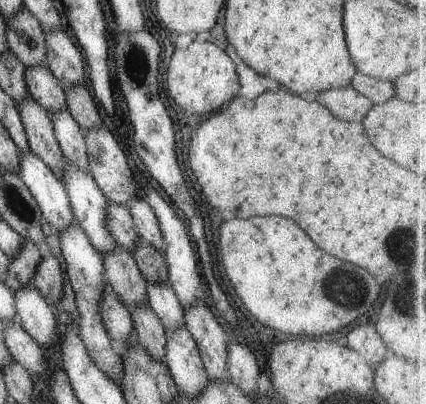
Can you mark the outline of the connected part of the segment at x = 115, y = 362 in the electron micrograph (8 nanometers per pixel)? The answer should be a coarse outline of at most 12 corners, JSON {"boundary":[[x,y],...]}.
{"boundary":[[70,224],[58,236],[80,314],[80,338],[110,380],[124,378],[122,356],[100,316],[102,256]]}

